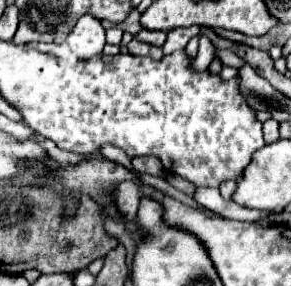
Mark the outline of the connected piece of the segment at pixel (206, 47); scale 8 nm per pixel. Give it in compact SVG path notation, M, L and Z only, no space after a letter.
M199 36L199 52L197 52L197 56L195 56L191 66L195 70L207 70L211 60L213 60L213 54L215 54L215 48L213 48L211 40L207 36Z

